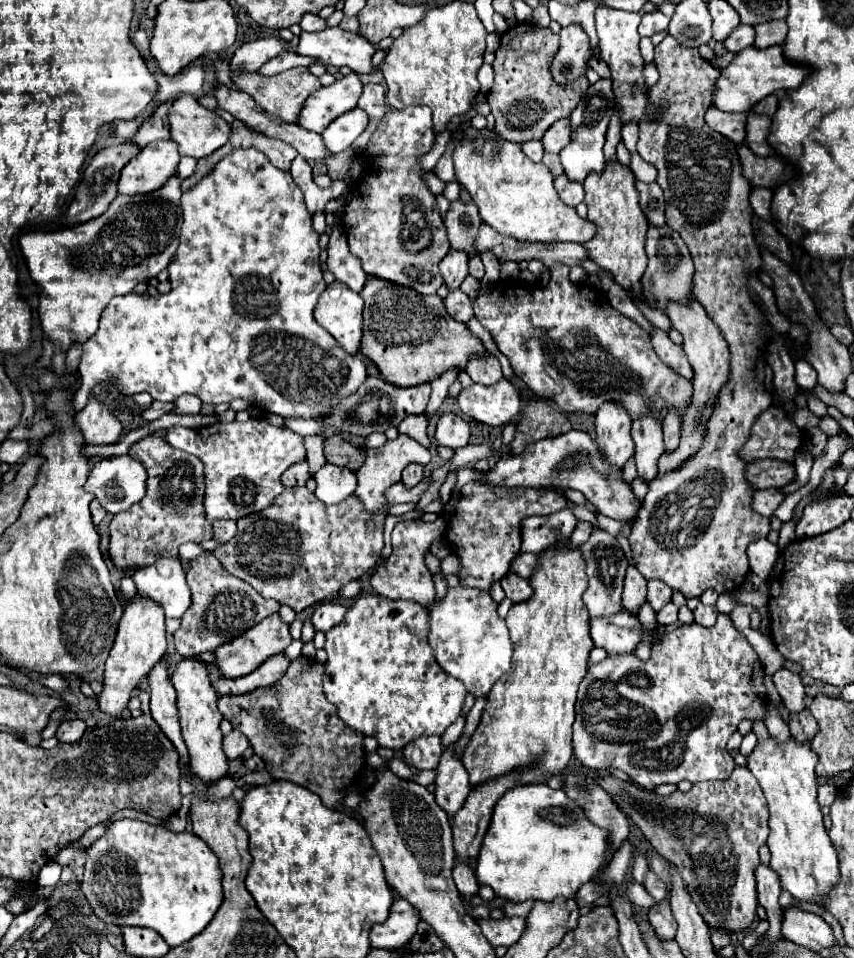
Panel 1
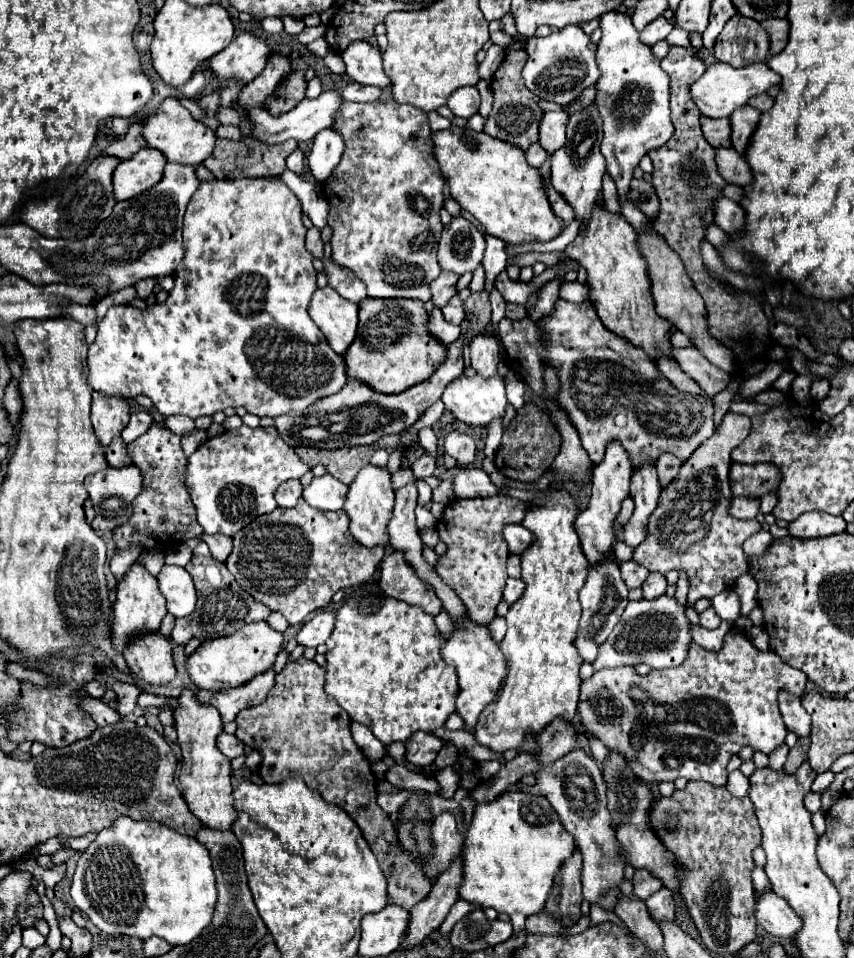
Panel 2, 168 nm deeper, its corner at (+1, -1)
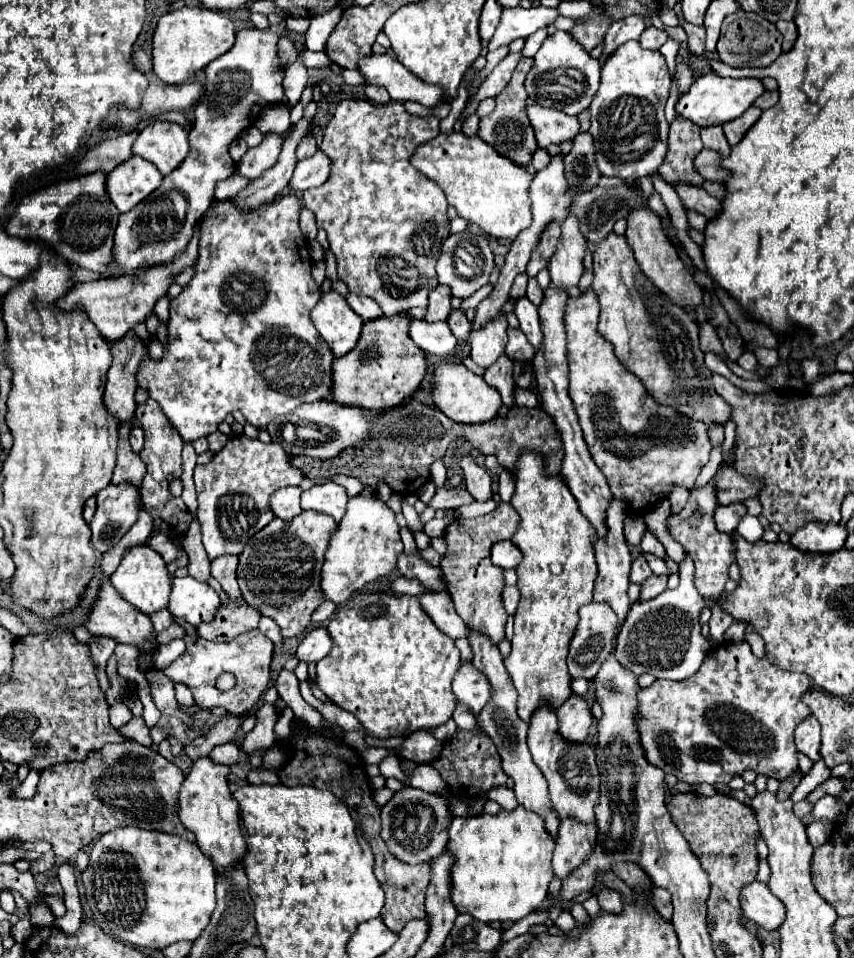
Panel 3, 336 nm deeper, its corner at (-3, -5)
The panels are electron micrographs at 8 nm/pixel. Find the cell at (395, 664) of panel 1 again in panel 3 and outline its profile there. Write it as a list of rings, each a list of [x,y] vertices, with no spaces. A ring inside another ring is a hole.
[[[362,592],[356,594],[354,598],[350,598],[348,602],[344,602],[342,606],[336,608],[334,616],[328,622],[328,634],[332,638],[332,648],[328,652],[328,656],[324,660],[320,660],[316,664],[316,676],[318,676],[318,688],[342,710],[354,714],[358,718],[358,722],[376,738],[392,738],[392,736],[406,736],[414,730],[434,730],[440,724],[444,724],[446,720],[452,718],[452,712],[456,708],[456,696],[452,692],[452,680],[460,668],[460,652],[454,646],[454,640],[450,636],[444,636],[444,632],[440,632],[436,628],[436,624],[432,624],[432,618],[420,608],[418,596],[400,596],[400,594],[388,594],[388,592]]]

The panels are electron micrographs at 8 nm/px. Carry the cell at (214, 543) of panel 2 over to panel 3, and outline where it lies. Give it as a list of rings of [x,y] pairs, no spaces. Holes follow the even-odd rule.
[[[220,556],[210,564],[210,572],[222,584],[222,590],[236,600],[236,604],[244,604],[244,598],[236,582],[236,566],[238,566],[238,556]]]

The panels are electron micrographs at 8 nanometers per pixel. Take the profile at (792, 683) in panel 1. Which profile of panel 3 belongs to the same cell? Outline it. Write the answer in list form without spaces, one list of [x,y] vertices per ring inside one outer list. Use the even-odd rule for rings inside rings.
[[[814,716],[806,718],[796,728],[796,748],[806,754],[812,762],[820,760],[820,724]]]

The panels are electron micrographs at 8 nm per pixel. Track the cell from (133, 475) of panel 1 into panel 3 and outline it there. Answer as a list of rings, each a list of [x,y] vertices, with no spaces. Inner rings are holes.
[[[110,484],[96,494],[98,508],[90,522],[92,546],[108,552],[130,530],[140,512],[140,492],[132,484]]]

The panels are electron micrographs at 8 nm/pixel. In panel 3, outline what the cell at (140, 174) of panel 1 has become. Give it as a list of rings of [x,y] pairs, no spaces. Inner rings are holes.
[[[132,156],[120,168],[106,174],[106,192],[120,212],[132,210],[150,192],[162,184],[162,174],[156,166],[140,156]]]

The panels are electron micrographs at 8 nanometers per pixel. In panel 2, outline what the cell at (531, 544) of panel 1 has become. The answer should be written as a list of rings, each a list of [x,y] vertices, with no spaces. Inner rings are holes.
[[[508,524],[504,528],[504,540],[508,542],[508,548],[512,554],[522,554],[532,544],[534,538],[536,536],[522,524]]]

